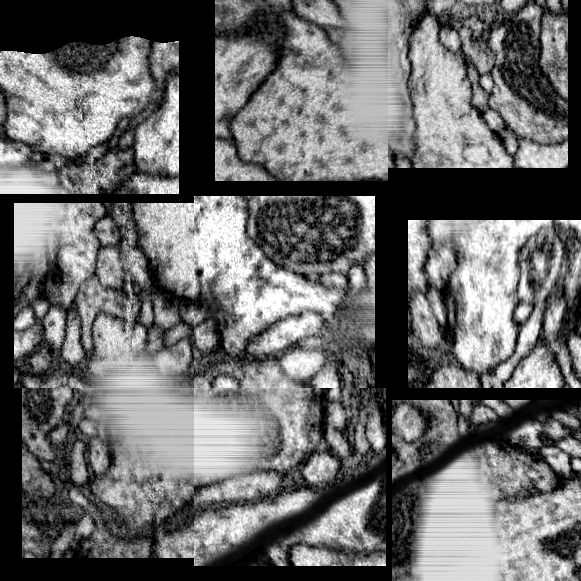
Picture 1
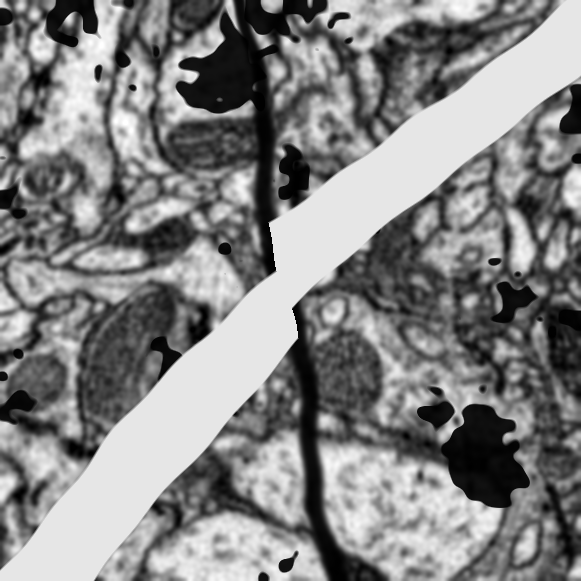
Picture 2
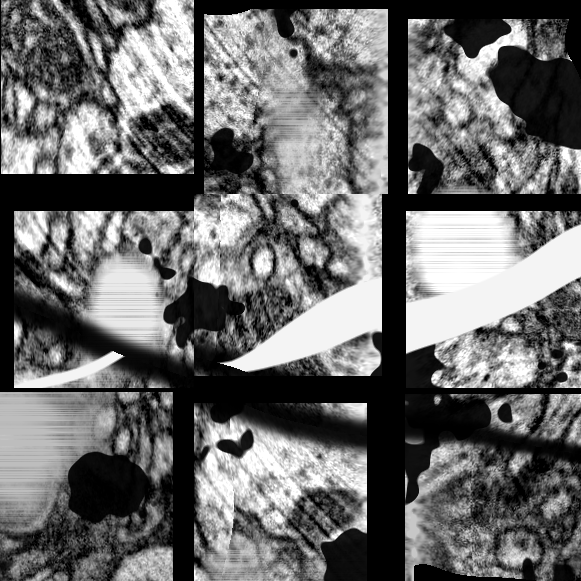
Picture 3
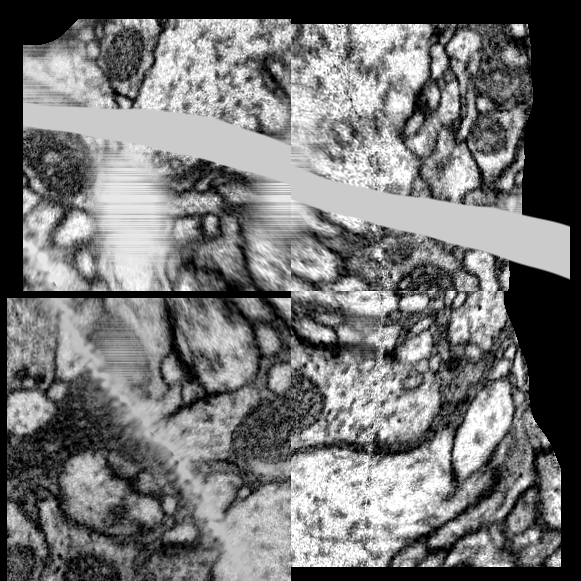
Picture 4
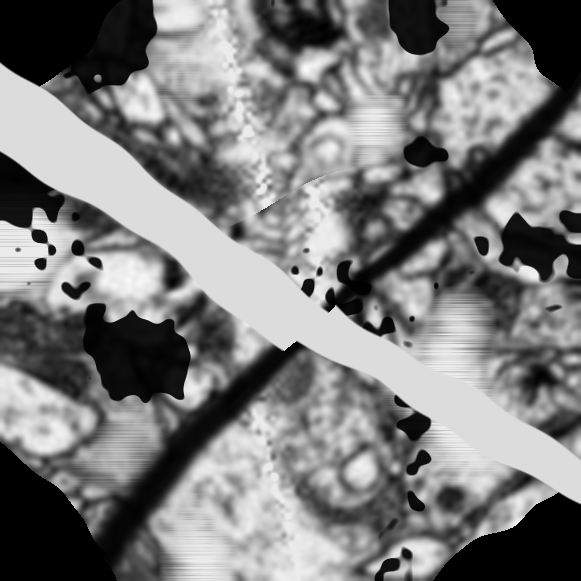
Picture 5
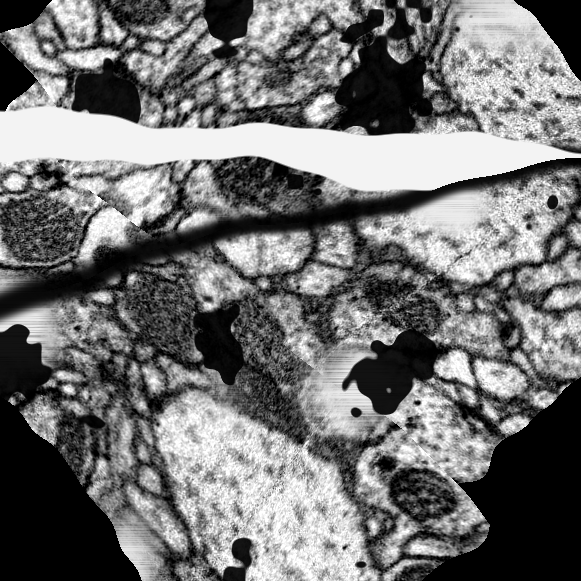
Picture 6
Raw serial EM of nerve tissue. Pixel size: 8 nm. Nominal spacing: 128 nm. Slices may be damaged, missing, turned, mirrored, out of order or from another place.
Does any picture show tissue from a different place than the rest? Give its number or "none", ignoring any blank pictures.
none

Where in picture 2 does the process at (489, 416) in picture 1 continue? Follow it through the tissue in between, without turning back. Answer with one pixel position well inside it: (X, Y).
(57, 306)

